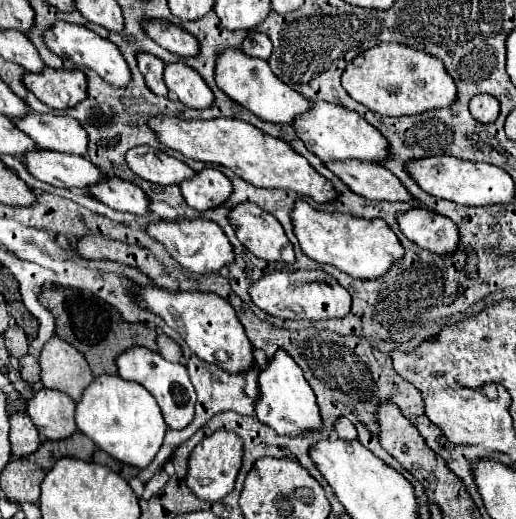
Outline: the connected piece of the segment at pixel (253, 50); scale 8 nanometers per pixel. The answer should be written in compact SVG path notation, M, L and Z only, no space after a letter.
M254 32L250 34L244 42L242 42L242 50L250 56L256 56L256 58L262 58L262 60L268 60L270 54L272 54L272 42L266 34L260 34L260 32Z

